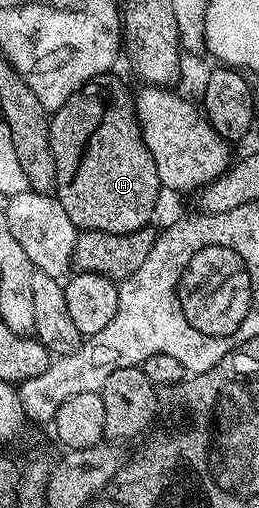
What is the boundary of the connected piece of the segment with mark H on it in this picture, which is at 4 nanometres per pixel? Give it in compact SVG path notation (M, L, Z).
M112 77L93 78L51 115L48 127L56 165L54 197L60 201L62 208L66 208L66 216L70 216L72 223L80 230L129 234L153 221L152 213L162 195L162 187L158 180L158 168L154 168L154 160L140 134L133 91L128 91L118 79Z

